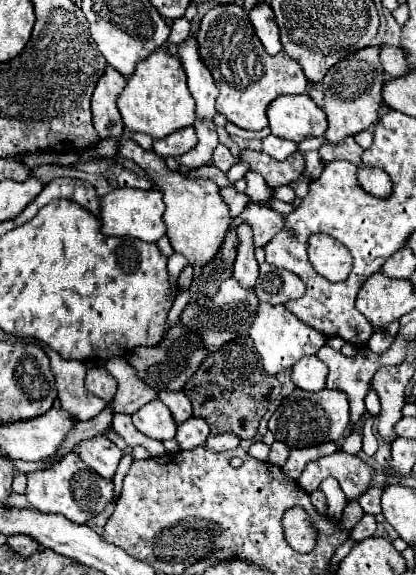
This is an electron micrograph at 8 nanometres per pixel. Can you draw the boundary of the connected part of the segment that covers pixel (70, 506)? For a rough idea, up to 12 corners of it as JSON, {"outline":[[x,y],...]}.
{"outline":[[75,452],[29,474],[39,512],[87,524],[113,498]]}

